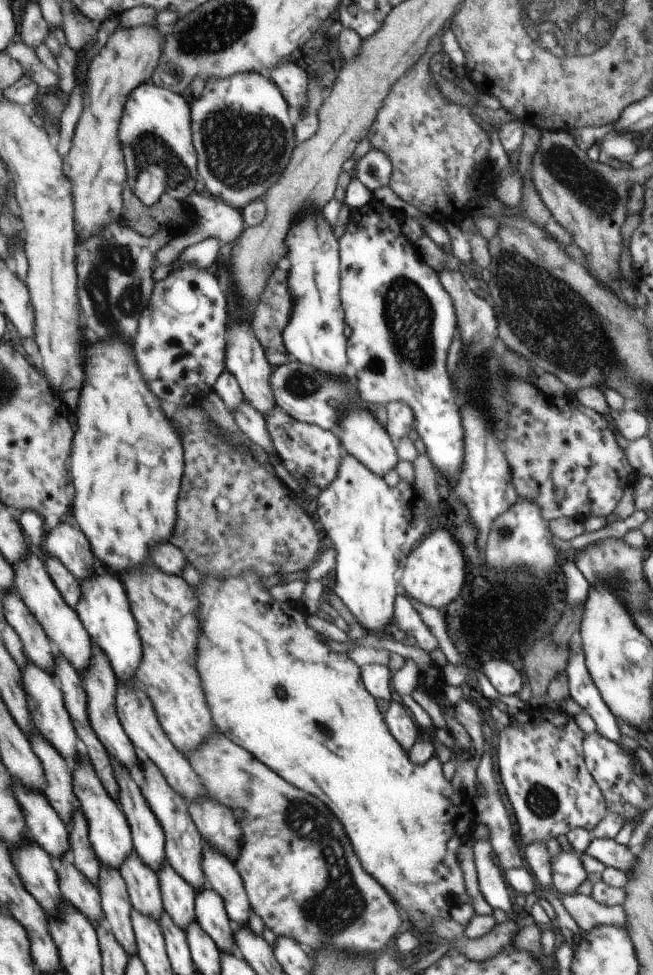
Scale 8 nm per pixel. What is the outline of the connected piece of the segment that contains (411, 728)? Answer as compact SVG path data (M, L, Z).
M397 698L391 700L385 716L393 736L401 742L405 749L411 750L420 736L420 728L417 720L412 717L410 710Z

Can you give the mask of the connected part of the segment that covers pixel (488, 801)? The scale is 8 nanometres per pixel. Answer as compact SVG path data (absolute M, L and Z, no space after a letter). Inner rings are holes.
M489 751L484 752L480 758L480 763L477 768L478 782L483 786L483 793L475 797L475 811L477 813L477 822L485 823L490 831L490 842L493 846L493 856L496 857L495 861L503 869L522 868L526 865L526 860L523 860L522 850L515 839L515 832L513 832L514 826L511 826L511 818L509 818L509 812L503 804L503 798L501 798L501 790L499 790L499 784L497 784L497 778L495 778L495 770L493 770L493 758Z

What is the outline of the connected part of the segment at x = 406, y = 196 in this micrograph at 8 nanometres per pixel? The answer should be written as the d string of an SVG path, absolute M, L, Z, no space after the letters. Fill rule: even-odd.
M440 35L435 36L427 52L419 58L419 62L409 68L396 84L393 84L393 91L381 106L377 120L369 130L368 138L373 149L385 152L391 160L394 172L390 188L398 197L429 217L440 219L444 223L460 225L471 211L471 200L490 191L488 188L480 187L476 183L476 178L477 166L487 162L493 137L479 126L479 122L473 118L467 106L454 104L441 94L439 84L434 80L429 68L431 55L440 53L444 49L441 38Z

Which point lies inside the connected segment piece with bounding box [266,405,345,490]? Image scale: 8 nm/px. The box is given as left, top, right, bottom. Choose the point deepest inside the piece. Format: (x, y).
(312, 455)

